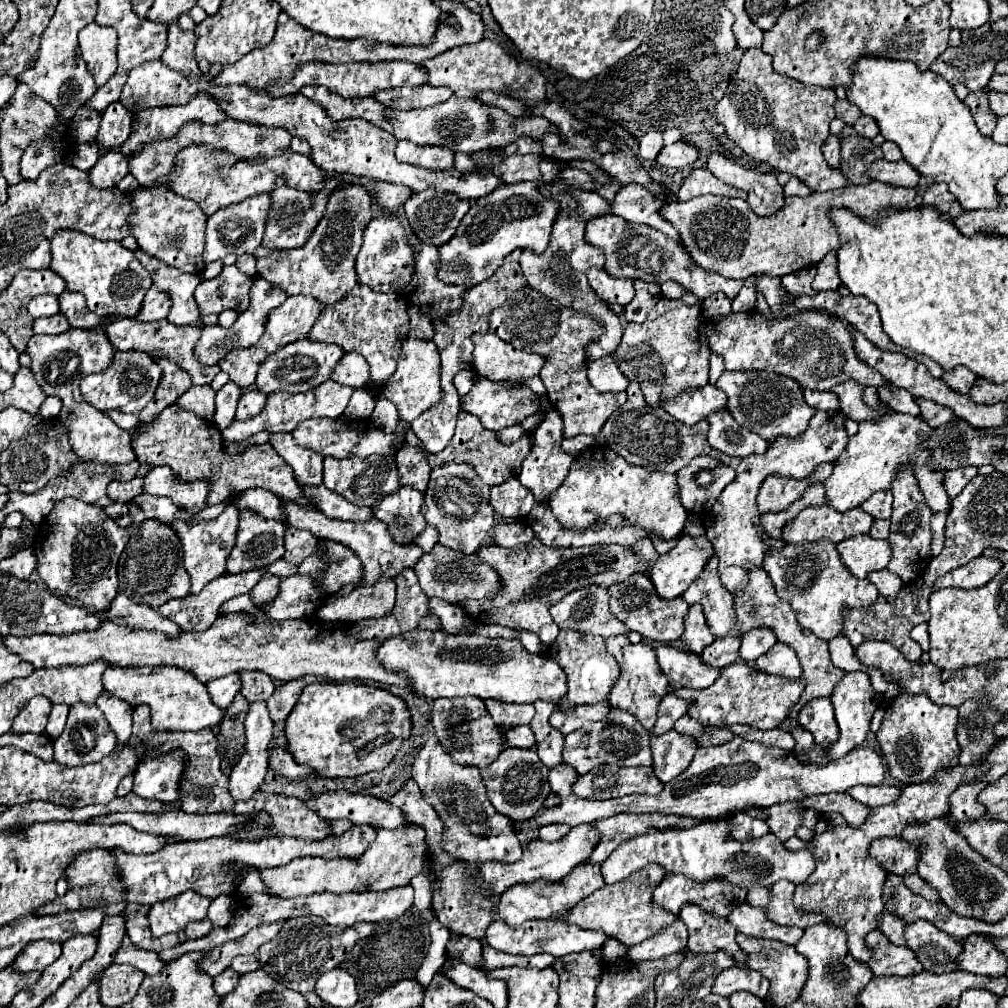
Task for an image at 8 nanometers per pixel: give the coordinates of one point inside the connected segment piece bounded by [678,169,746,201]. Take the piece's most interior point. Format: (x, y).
(700, 182)

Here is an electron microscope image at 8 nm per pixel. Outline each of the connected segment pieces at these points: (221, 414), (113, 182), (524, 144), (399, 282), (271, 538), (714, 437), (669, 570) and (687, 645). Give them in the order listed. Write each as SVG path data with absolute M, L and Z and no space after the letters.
M228 381L218 393L216 393L216 413L214 413L214 425L222 431L226 429L232 421L234 421L234 413L236 413L236 405L238 399L242 395L242 389Z
M108 151L106 155L100 155L98 163L88 171L92 185L100 189L116 187L118 181L128 173L130 173L128 157L122 155L120 151Z
M522 137L522 139L516 139L514 143L510 143L508 147L504 147L504 155L512 155L512 153L519 154L542 154L542 143L534 143L534 139L530 137Z
M382 215L368 223L364 233L364 245L356 259L358 281L368 285L376 293L402 293L414 275L414 249L408 243L406 231L396 215Z
M240 511L236 547L228 557L228 573L266 567L284 555L284 533L288 525L276 519L262 519L254 511Z
M714 411L708 419L710 433L708 441L714 449L730 455L730 457L748 457L748 455L762 455L768 449L768 443L746 427L738 425L730 411Z
M696 515L688 517L684 533L688 533L688 535L680 535L678 545L672 551L668 551L668 555L660 555L656 559L656 563L652 565L650 573L648 573L648 577L650 577L650 581L652 581L654 589L656 589L656 593L660 597L664 597L664 599L676 599L676 597L680 597L688 589L688 585L698 577L698 571L702 571L702 567L706 567L706 561L708 561L710 553L714 553L714 549L708 543L708 539L702 537L706 533L706 529L704 529L702 521Z
M690 605L688 613L684 615L684 633L682 633L680 641L686 651L696 653L696 655L700 655L704 651L704 647L714 643L714 635L710 633L702 607Z

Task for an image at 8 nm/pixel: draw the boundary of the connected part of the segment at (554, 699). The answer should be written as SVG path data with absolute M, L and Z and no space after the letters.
M414 629L384 641L378 649L380 663L394 673L408 675L414 681L414 693L438 699L438 697L466 697L474 695L478 699L498 699L504 703L534 703L538 699L562 705L566 697L566 673L550 657L540 657L528 653L516 639L488 639L482 635L446 635L444 631L422 631Z

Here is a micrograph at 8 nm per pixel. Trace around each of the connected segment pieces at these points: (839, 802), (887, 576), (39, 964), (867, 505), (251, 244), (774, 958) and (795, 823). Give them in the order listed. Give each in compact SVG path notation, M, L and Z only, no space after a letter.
M836 793L836 795L818 795L818 799L806 799L804 807L816 809L820 813L828 813L828 811L836 811L840 813L852 827L860 827L866 817L868 817L868 807L854 801L850 795L846 793Z
M880 569L880 571L872 571L868 575L868 581L872 585L876 585L876 589L880 591L880 595L886 599L886 601L894 601L898 591L902 589L902 581L898 579L898 575L890 573L888 569Z
M34 941L28 943L22 953L14 959L14 971L44 971L50 963L54 963L62 953L60 943L52 941Z
M878 491L874 493L868 501L864 501L862 511L870 513L872 517L880 517L880 519L888 519L892 513L892 493L890 491Z
M254 195L244 199L242 203L234 203L230 207L218 209L210 219L208 219L208 229L206 229L206 247L204 247L204 263L220 261L230 253L242 255L242 253L254 253L254 249L262 243L264 235L264 223L266 215L270 209L270 195Z
M738 933L736 935L736 943L742 947L742 951L746 951L748 957L748 967L754 971L760 971L766 979L770 979L770 993L768 999L778 1005L778 1007L786 1007L792 1001L798 999L804 983L806 983L806 975L808 975L808 967L806 967L806 957L800 955L792 945L780 943L780 941L770 941L770 939L756 939L756 937L748 937Z
M802 799L768 807L770 833L774 833L782 843L796 837L796 829L802 827L802 811L806 811L802 807Z

